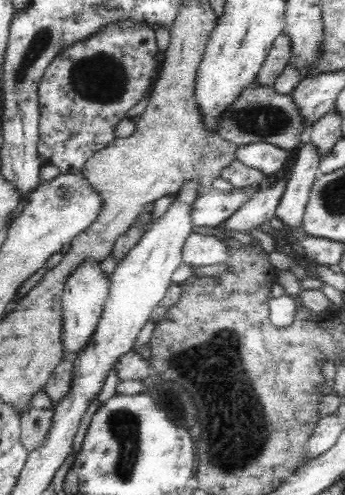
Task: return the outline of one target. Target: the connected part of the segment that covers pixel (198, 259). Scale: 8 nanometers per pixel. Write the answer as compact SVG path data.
M194 230L182 244L182 263L194 266L212 266L228 258L226 244L214 233Z

